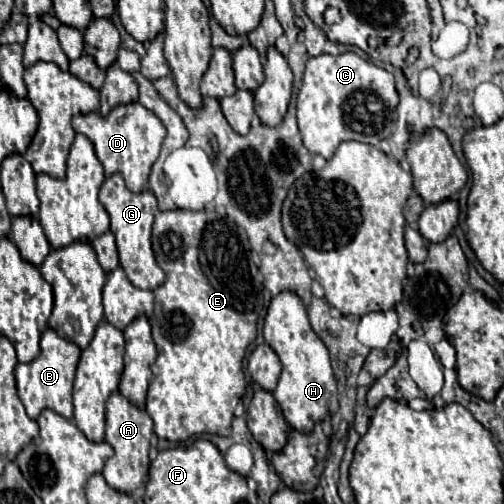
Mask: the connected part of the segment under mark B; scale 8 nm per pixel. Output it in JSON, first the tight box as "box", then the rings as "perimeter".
{"box":[15,329,81,419],"perimeter":[[[47,329],[41,335],[41,353],[29,363],[19,363],[15,367],[15,377],[17,377],[17,389],[19,389],[19,399],[23,401],[27,415],[31,419],[37,419],[37,415],[43,409],[53,409],[59,415],[71,419],[73,417],[73,377],[75,377],[75,367],[79,361],[81,349],[63,337],[59,337],[53,329]]]}

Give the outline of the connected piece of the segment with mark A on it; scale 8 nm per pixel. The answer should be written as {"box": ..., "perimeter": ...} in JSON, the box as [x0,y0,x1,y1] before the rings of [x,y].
{"box":[103,391,153,493],"perimeter":[[[113,391],[105,405],[105,441],[115,449],[113,457],[105,461],[103,477],[105,481],[123,493],[131,493],[135,487],[139,487],[149,471],[149,439],[153,435],[153,419],[143,407],[137,407],[127,397],[121,395],[121,391]]]}

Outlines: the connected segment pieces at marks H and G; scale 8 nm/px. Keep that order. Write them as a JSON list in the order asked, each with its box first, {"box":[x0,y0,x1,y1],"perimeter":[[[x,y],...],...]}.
[{"box":[263,291,337,433],"perimeter":[[[287,291],[277,293],[271,299],[271,305],[265,315],[263,335],[265,343],[273,347],[273,351],[279,355],[283,365],[273,395],[281,405],[287,423],[301,433],[309,433],[315,421],[325,419],[327,413],[333,413],[337,409],[337,385],[329,363],[329,351],[323,339],[311,329],[303,301],[299,301],[295,293]]]},{"box":[99,173,165,289],"perimeter":[[[113,173],[103,181],[99,191],[99,201],[103,203],[103,207],[111,217],[111,233],[115,235],[115,241],[117,241],[119,263],[125,269],[129,281],[139,289],[155,289],[157,285],[161,285],[165,279],[165,273],[157,265],[151,249],[151,225],[157,213],[157,199],[153,191],[143,189],[141,193],[133,193],[127,189],[121,173]]]}]

